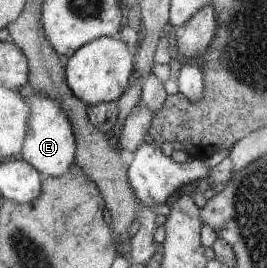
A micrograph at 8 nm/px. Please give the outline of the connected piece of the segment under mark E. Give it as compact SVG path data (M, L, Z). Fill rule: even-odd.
M23 88L16 90L29 104L29 119L24 142L20 149L20 158L44 177L60 176L69 169L75 155L75 136L69 120L56 101L38 95L33 89L24 96Z

